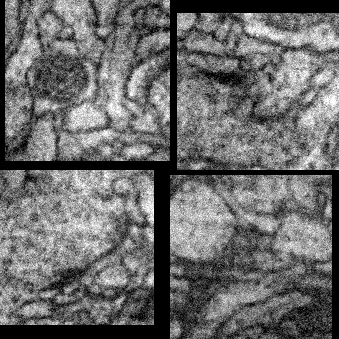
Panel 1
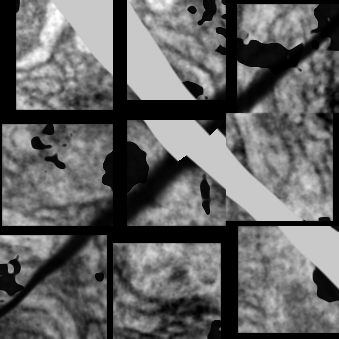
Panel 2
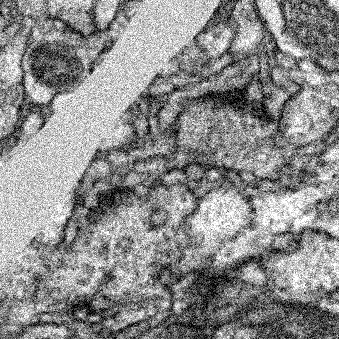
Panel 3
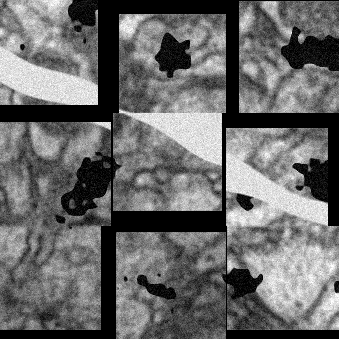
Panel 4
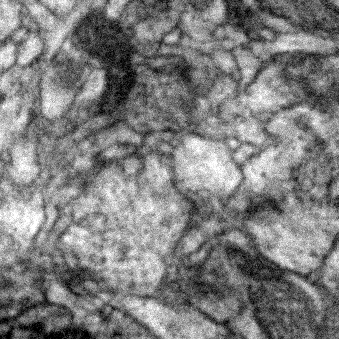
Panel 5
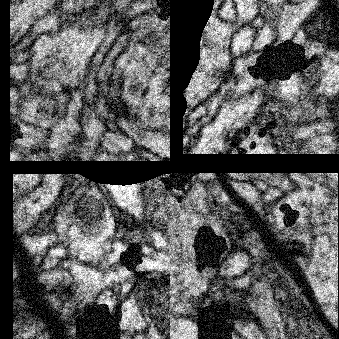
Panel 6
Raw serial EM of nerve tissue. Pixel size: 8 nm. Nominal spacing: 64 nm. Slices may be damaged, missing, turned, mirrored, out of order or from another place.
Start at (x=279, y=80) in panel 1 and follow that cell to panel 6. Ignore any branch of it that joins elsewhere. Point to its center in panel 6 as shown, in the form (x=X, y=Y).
(x=129, y=318)

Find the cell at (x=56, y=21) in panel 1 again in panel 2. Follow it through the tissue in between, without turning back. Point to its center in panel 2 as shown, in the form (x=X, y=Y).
(x=290, y=23)

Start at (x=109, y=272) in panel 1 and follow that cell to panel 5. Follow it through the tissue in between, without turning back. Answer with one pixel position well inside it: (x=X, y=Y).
(x=98, y=300)

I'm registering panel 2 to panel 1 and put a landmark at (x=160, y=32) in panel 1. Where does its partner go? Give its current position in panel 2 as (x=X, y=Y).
(x=176, y=31)

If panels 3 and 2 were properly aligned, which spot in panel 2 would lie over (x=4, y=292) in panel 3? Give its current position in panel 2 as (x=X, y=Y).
(x=294, y=280)

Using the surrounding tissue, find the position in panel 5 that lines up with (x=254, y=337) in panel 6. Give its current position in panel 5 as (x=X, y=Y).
(x=214, y=307)

